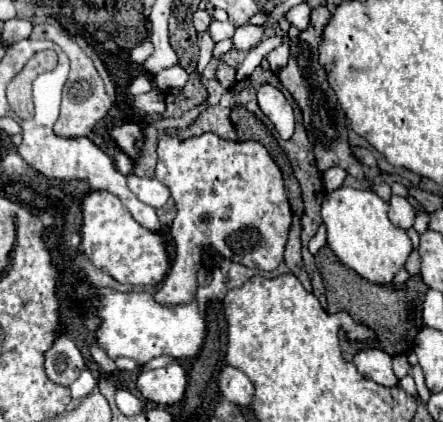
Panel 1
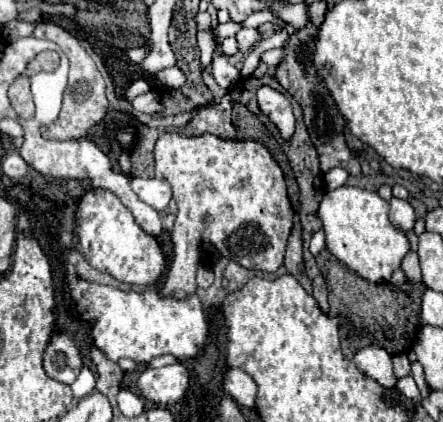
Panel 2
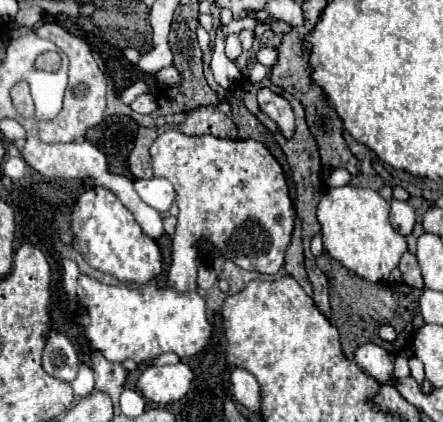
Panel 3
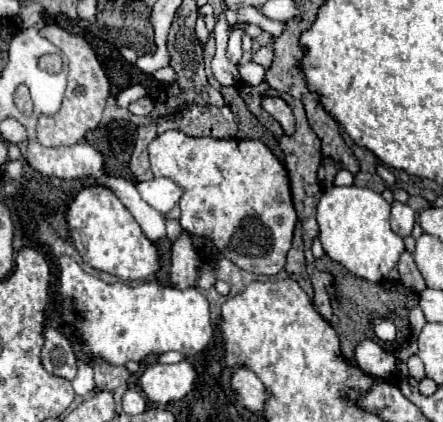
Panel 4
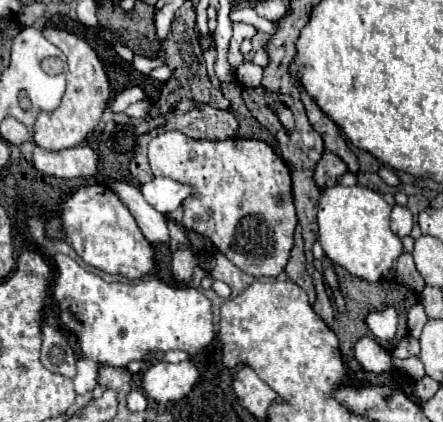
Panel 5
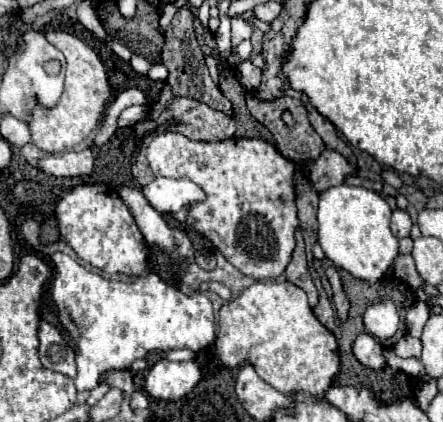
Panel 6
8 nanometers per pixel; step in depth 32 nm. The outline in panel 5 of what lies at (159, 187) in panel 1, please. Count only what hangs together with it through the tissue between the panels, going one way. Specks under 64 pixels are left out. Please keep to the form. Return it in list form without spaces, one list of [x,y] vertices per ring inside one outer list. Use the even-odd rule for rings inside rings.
[[[154,178],[146,184],[140,184],[138,188],[144,200],[162,214],[168,214],[180,208],[184,196],[192,192],[186,184],[176,184],[176,180],[170,180],[170,178]]]

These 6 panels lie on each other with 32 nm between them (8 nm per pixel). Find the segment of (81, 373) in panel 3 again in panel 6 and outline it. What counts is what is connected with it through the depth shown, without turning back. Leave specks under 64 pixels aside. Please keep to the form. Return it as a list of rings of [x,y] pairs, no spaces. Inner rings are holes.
[[[56,252],[52,262],[56,268],[50,288],[52,300],[60,310],[60,322],[78,344],[78,376],[74,378],[78,392],[90,392],[98,386],[102,372],[126,370],[148,352],[168,352],[174,348],[200,352],[216,338],[212,304],[202,292],[184,294],[154,272],[132,282],[104,280],[62,252]]]

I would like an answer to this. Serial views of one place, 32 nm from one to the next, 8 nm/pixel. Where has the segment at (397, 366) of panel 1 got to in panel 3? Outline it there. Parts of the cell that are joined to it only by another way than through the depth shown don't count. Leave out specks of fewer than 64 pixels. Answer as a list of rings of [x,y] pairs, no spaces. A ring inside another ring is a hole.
[[[396,356],[394,358],[394,376],[396,378],[406,378],[410,374],[410,368],[408,368],[408,358],[406,356]]]

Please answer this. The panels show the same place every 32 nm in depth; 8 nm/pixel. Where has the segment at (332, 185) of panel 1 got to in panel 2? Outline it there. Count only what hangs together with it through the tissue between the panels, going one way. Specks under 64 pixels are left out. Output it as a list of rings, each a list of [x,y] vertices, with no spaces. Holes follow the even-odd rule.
[[[332,168],[324,174],[324,184],[328,190],[334,190],[334,188],[340,188],[348,178],[348,172],[344,168]]]

